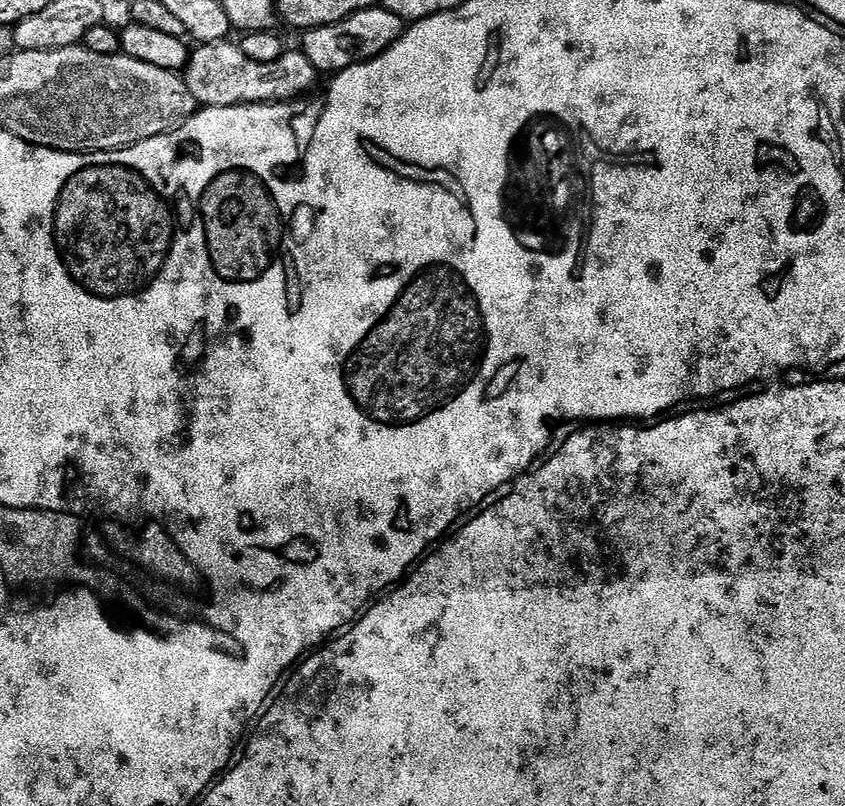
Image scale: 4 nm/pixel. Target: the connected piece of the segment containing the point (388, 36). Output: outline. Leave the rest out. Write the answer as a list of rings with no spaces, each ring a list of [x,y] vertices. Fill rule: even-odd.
[[[383,6],[367,8],[358,14],[350,14],[350,18],[342,18],[342,22],[307,29],[303,33],[302,51],[306,58],[310,58],[317,73],[335,74],[355,64],[378,58],[391,44],[398,42],[405,27],[405,21],[389,8]]]

